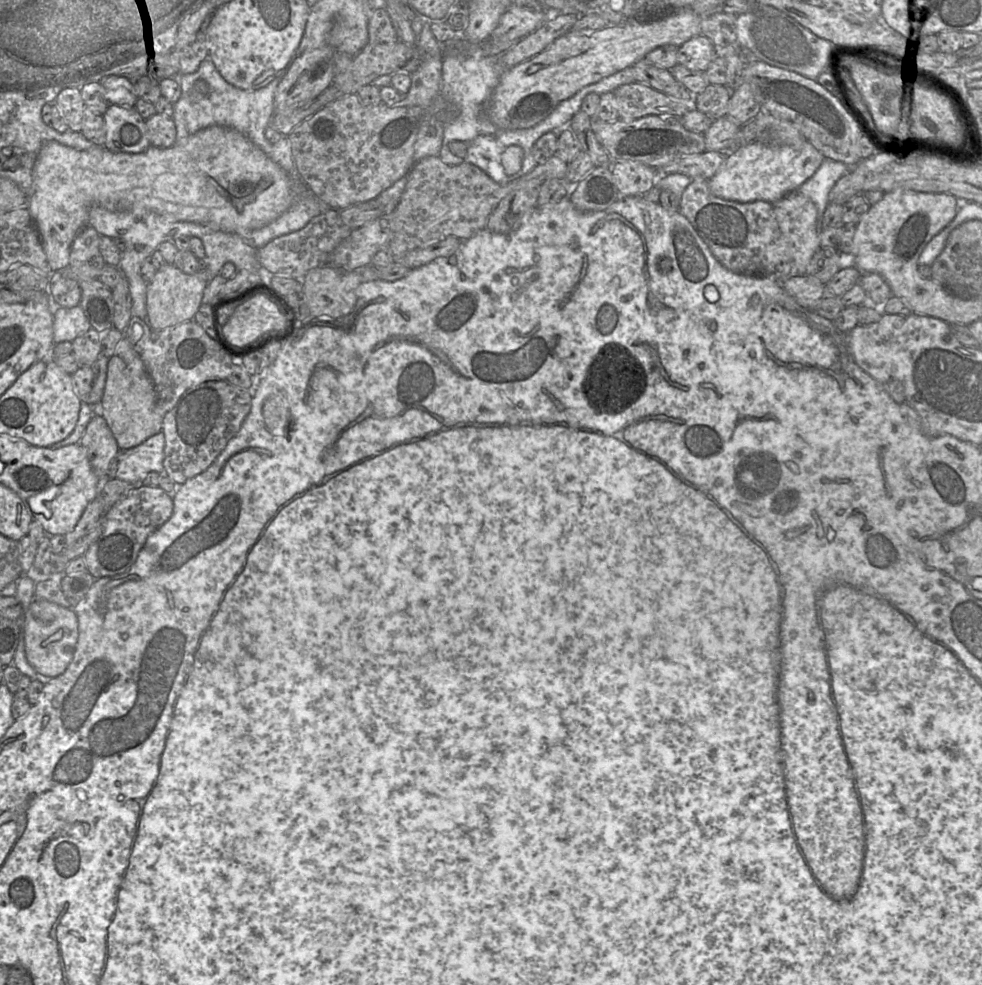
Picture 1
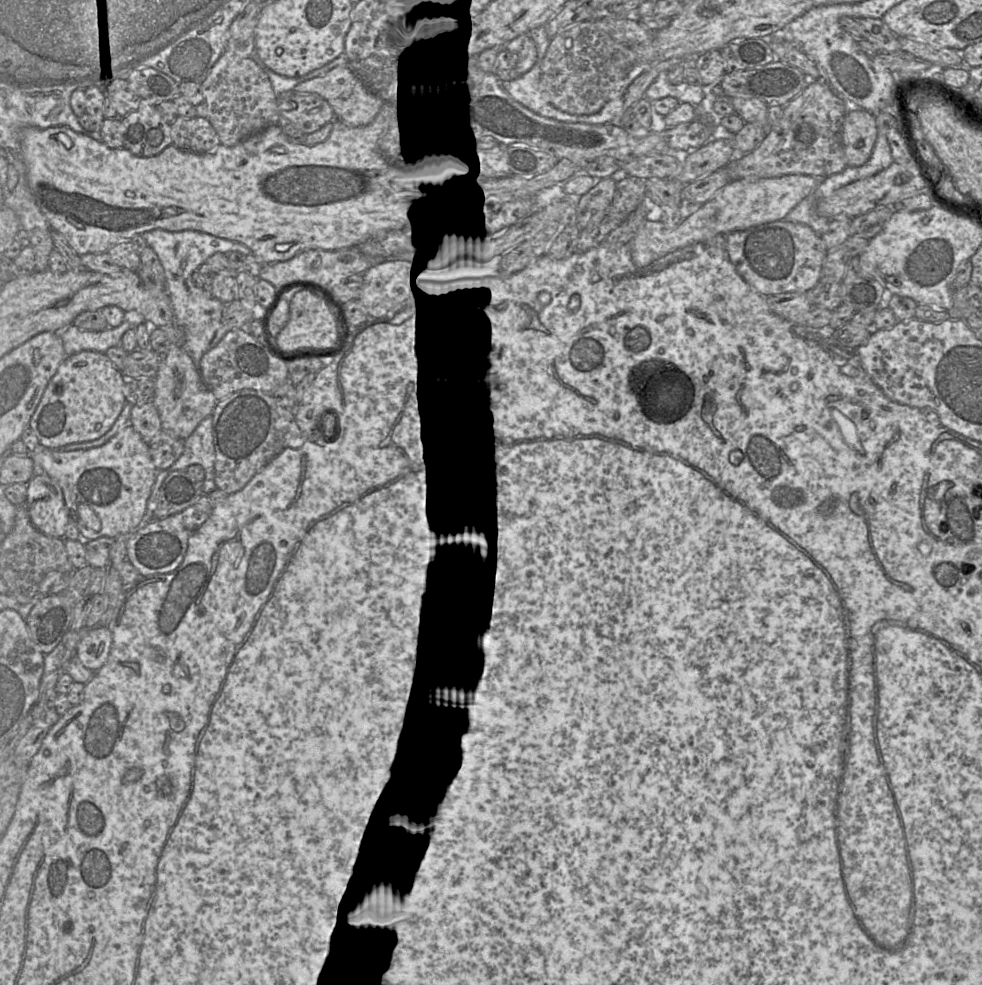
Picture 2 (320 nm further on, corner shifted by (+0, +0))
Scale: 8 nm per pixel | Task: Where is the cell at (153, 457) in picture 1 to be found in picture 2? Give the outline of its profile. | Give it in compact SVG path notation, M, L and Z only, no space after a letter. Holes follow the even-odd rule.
M209 416L202 420L194 432L184 440L184 451L179 459L166 470L161 470L157 473L155 482L152 487L158 488L158 494L160 491L160 487L169 474L169 471L179 471L186 470L189 466L192 465L200 465L203 467L205 471L205 477L202 482L202 490L206 495L212 490L216 489L216 485L214 483L214 463L215 463L215 447L214 447L214 429L212 418Z

